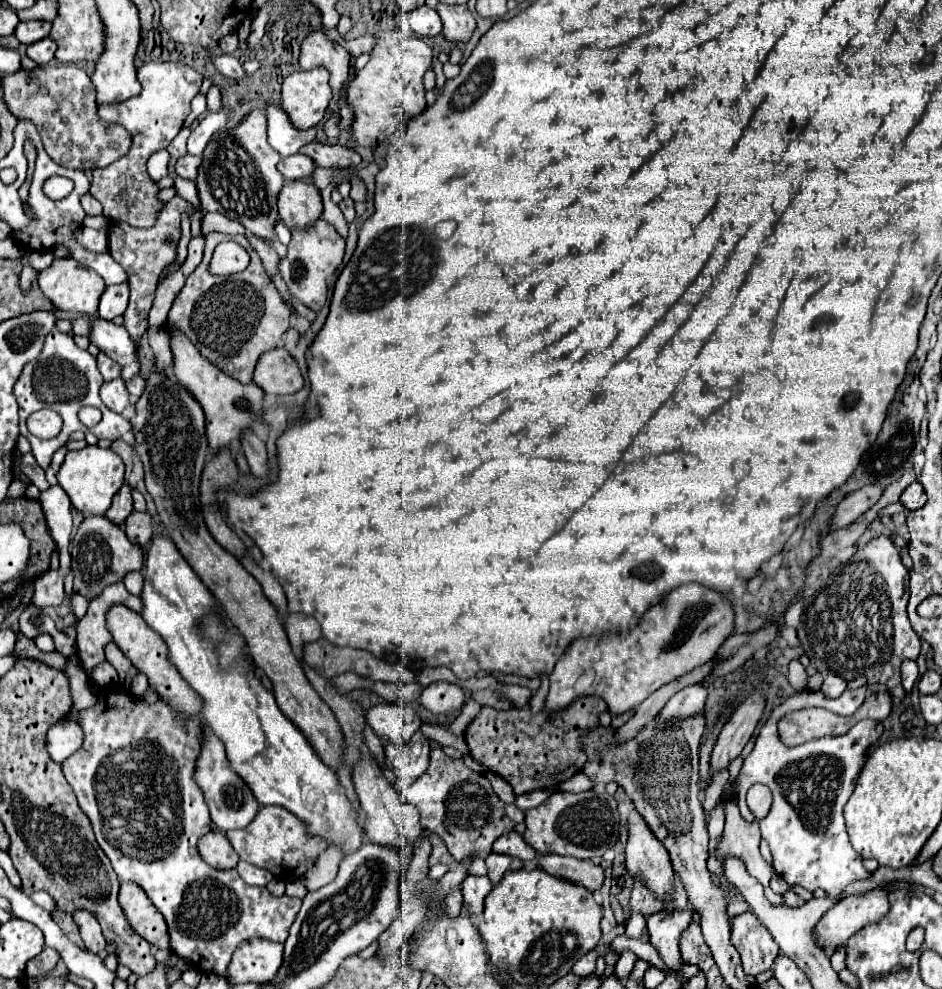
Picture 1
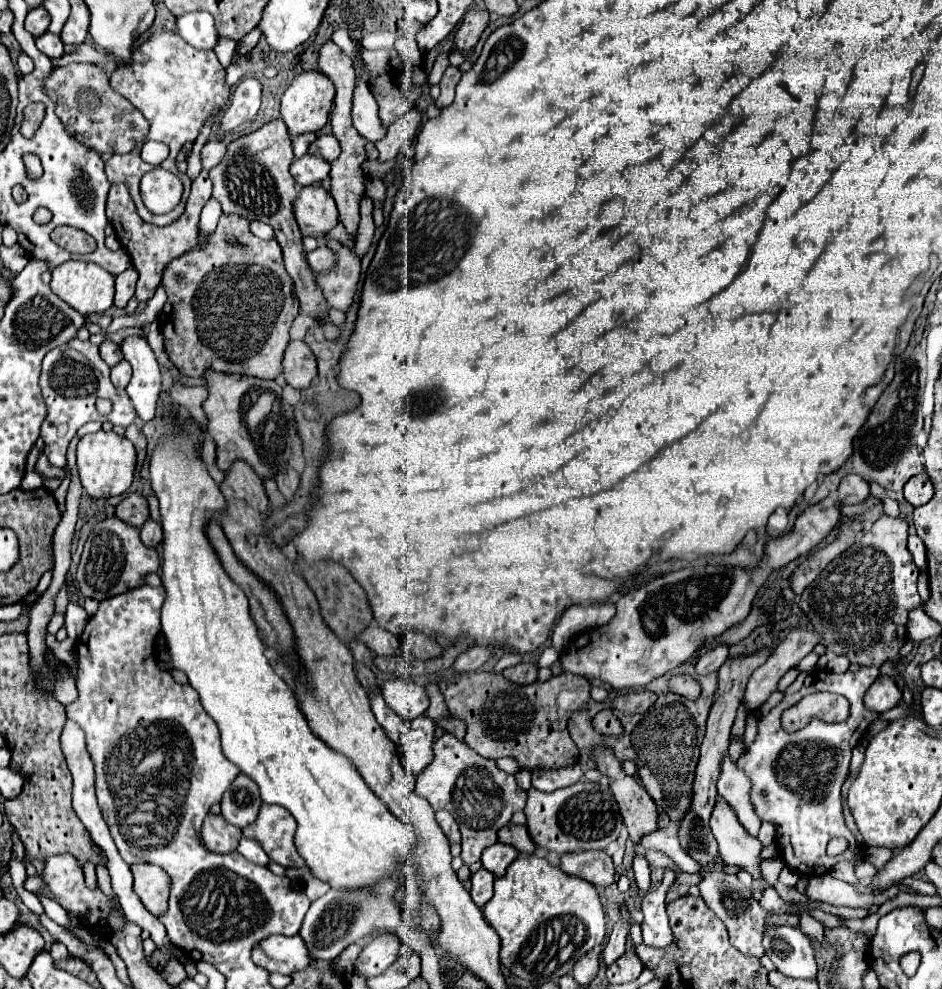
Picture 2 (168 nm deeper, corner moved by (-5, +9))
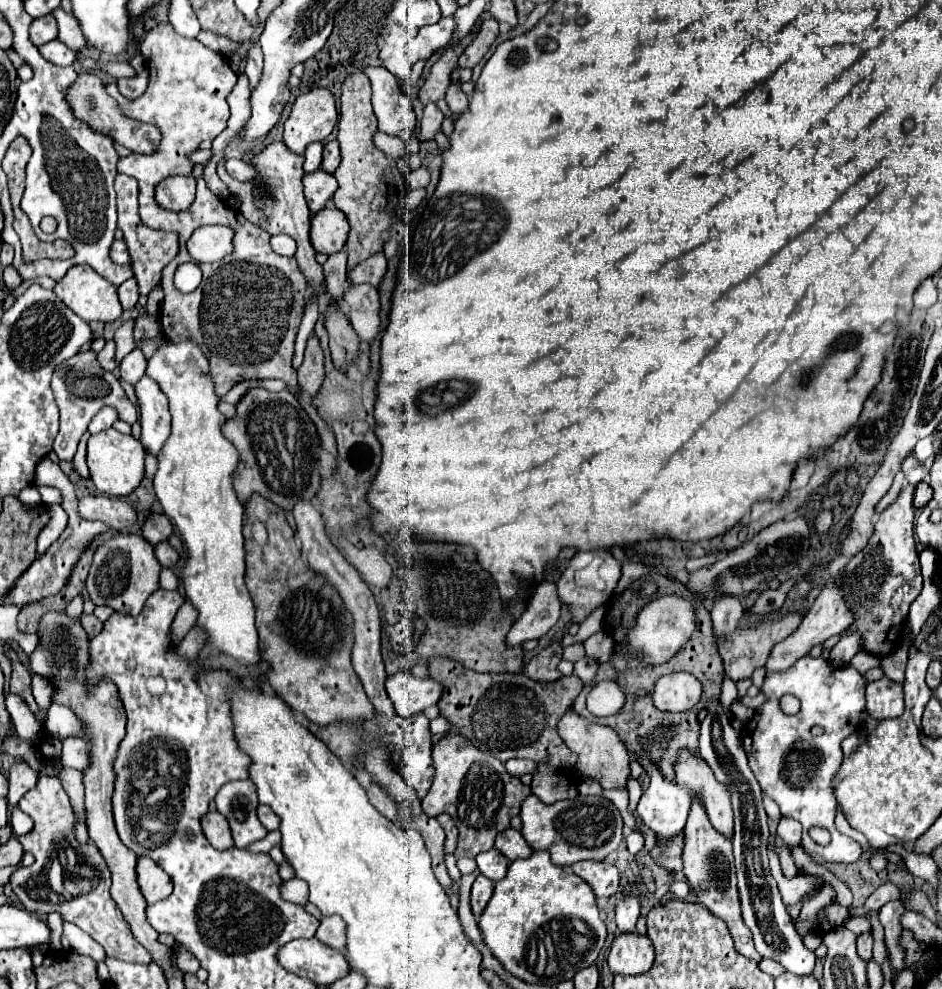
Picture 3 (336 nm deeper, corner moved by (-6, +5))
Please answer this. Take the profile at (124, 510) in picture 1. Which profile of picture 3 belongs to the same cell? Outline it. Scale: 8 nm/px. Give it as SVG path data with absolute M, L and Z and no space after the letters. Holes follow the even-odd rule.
M150 513L142 525L142 537L152 545L168 539L170 533L172 533L172 523L164 513Z

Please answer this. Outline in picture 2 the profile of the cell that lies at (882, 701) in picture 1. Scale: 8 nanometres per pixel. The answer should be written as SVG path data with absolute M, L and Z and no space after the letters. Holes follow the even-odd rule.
M881 675L865 693L865 707L875 713L893 709L899 701L901 701L901 691L897 683L887 675Z

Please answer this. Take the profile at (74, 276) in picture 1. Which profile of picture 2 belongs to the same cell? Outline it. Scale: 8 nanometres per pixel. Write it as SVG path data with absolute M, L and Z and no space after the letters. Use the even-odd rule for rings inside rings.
M67 261L53 269L53 279L51 279L51 289L55 295L59 295L65 303L69 303L75 311L81 315L91 315L91 313L103 313L113 305L113 295L115 295L115 277L101 269L99 265L85 263L85 261Z

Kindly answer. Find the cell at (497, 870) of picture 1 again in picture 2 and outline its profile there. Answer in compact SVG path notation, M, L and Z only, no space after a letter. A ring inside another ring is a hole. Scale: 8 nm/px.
M493 843L493 845L489 845L485 851L483 851L483 855L481 855L481 863L483 863L483 867L487 869L487 871L491 871L495 877L501 877L505 871L507 871L507 867L515 861L515 857L517 857L519 853L517 853L517 849L513 849L511 845L505 845L505 843Z

